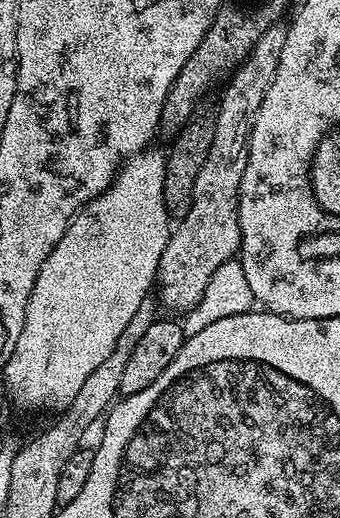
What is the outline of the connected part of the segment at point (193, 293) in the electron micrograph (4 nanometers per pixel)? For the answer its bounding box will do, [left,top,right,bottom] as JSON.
[156,23,287,311]

